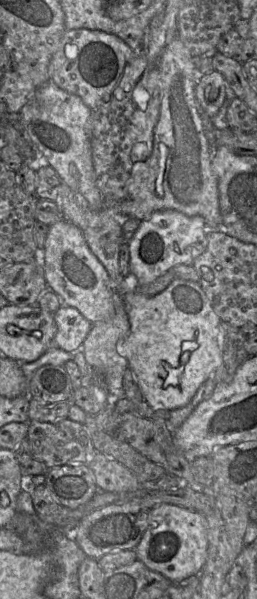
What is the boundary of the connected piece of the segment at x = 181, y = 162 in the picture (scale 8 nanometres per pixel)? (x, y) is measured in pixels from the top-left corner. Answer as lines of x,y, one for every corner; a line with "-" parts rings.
176,37
157,60
161,108
154,129
150,156
132,168
127,197
117,204
124,218
145,220
160,210
176,210
187,216
201,216
209,229
222,224
218,178
213,171
212,152
205,135
196,99
196,59

